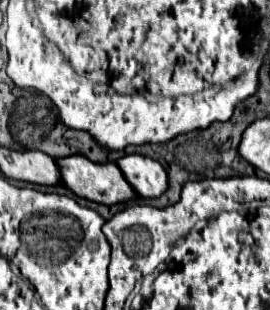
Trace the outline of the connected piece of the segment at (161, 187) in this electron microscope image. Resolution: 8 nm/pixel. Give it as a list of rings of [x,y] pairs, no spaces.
[[[125,155],[117,165],[139,197],[159,197],[167,191],[167,173],[155,159],[145,155]]]

